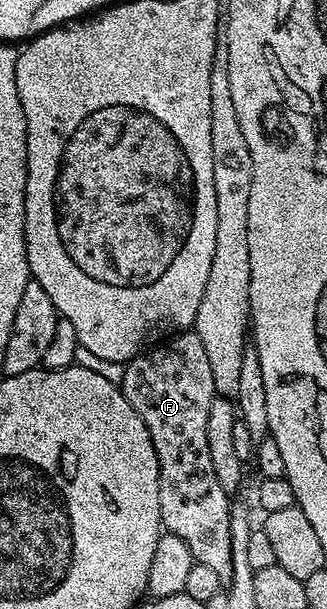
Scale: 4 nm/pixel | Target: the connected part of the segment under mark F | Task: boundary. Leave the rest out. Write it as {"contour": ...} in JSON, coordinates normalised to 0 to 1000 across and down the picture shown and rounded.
{"contour":[[[575,542],[453,570],[388,593],[370,635],[394,667],[407,667],[431,693],[443,693],[456,719],[468,719],[468,739],[486,760],[480,824],[492,837],[489,862],[520,878],[554,883],[566,897],[578,897],[578,910],[590,910],[599,926],[642,929],[648,936],[664,936],[664,949],[703,954],[713,943],[709,816],[676,805],[676,795],[651,778],[651,759],[639,752],[627,691],[639,686],[639,667],[664,645],[651,608],[639,608],[639,581],[627,581],[615,555],[593,542]]]}

